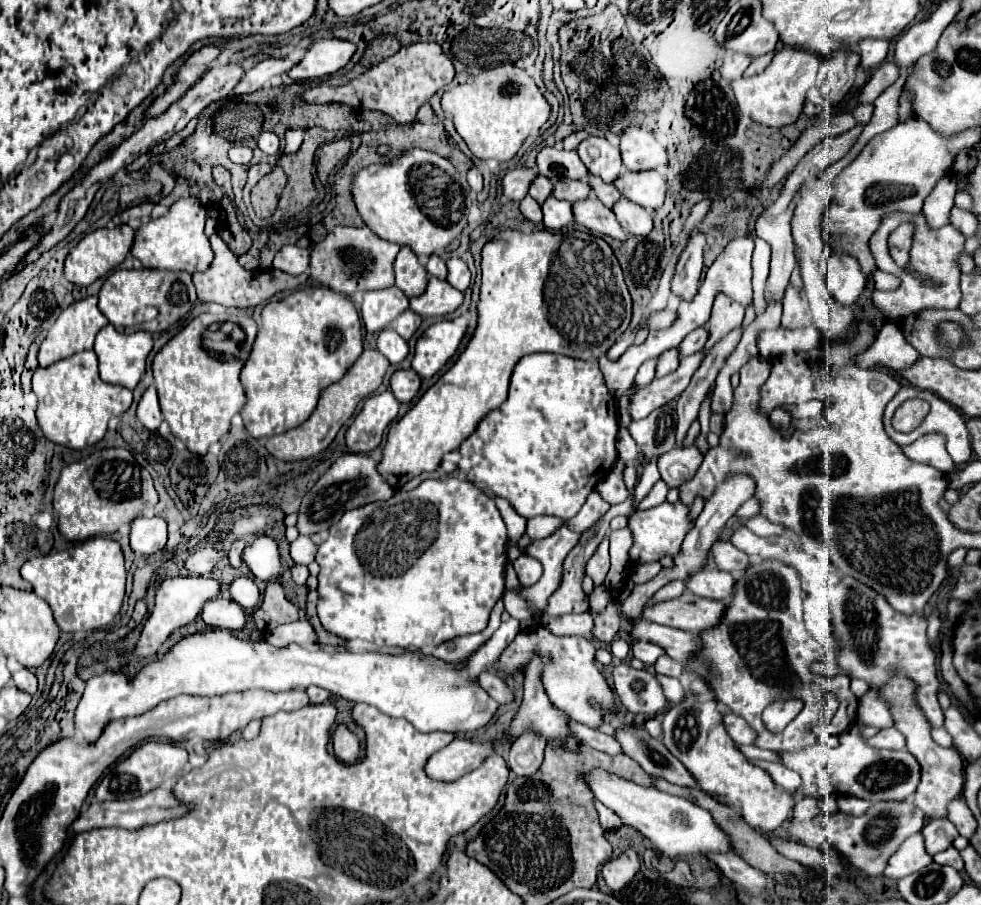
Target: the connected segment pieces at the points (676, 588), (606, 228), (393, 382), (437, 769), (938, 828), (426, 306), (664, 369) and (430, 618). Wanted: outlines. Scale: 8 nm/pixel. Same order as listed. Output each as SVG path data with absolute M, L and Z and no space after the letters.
M672 580L672 582L668 582L666 586L662 586L662 588L650 598L650 602L658 604L658 602L674 600L674 598L682 596L682 592L684 592L684 582L682 582L682 580Z
M590 196L588 200L582 200L580 204L574 204L574 220L576 224L588 228L590 232L598 232L602 236L610 236L614 240L624 242L628 236L620 228L614 212L600 204L596 196Z
M396 370L390 378L390 390L400 402L410 402L420 390L420 376L414 370Z
M452 740L446 748L438 750L426 764L426 774L434 780L458 780L460 776L476 770L488 756L494 754L492 742Z
M946 818L930 820L930 822L922 828L922 834L924 834L924 838L926 838L928 854L936 854L936 852L948 848L948 846L958 838L956 826L954 826L950 820L946 820Z
M430 278L426 292L418 298L410 298L410 310L422 318L436 318L452 314L462 304L462 300L464 296L456 292L456 288L452 288L446 280Z
M672 348L668 352L662 352L662 356L658 356L658 364L656 364L656 376L662 378L670 372L674 372L680 364L680 350Z
M456 476L424 480L418 488L410 492L400 490L386 502L372 502L344 512L330 528L330 536L318 546L316 554L320 566L318 618L330 634L342 640L360 638L380 648L434 648L456 636L480 632L504 592L506 544L506 524L486 492Z

